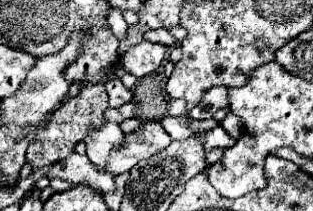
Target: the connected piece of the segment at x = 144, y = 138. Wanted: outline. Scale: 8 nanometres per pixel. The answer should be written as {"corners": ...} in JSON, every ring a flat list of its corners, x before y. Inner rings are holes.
{"corners":[[145,121,135,133,125,137,125,145,113,153,109,173,119,175,131,171,141,160,163,151,173,139,163,131,159,121]]}

